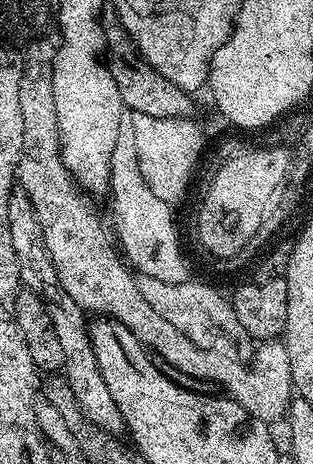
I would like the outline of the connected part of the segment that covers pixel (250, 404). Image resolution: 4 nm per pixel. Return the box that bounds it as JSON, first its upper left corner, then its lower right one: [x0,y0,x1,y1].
[17,41,295,421]

